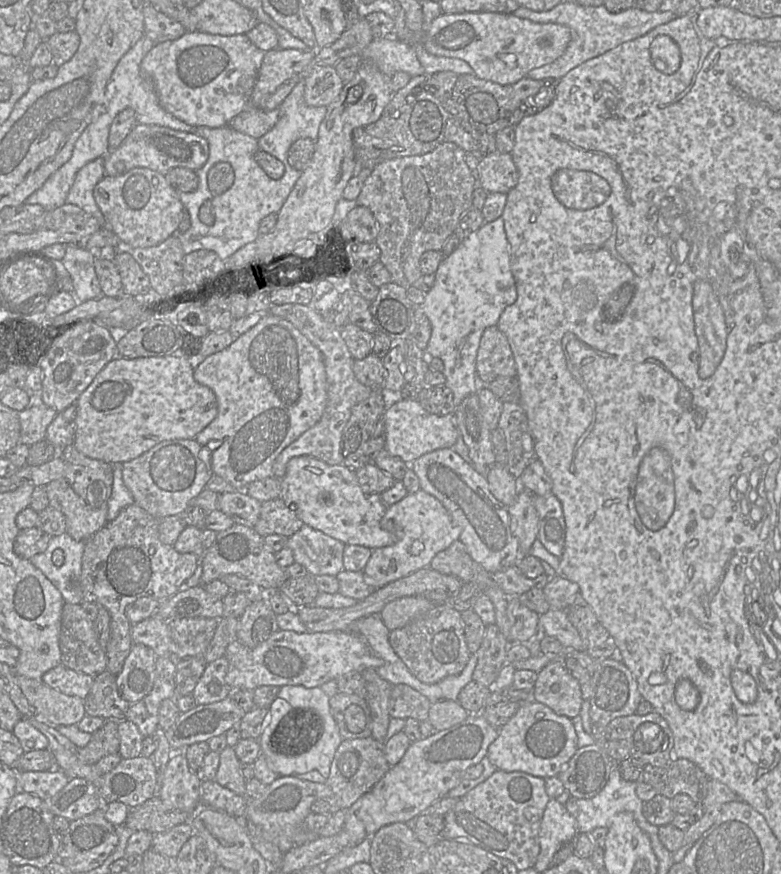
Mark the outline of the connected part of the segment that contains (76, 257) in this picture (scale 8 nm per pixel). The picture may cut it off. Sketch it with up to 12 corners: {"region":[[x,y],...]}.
{"region":[[67,244],[61,260],[81,302],[105,297],[93,252]]}

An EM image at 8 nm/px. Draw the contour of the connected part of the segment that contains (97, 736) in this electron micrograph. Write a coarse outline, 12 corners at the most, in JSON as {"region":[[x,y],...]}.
{"region":[[106,720],[86,746],[76,748],[82,763],[94,765],[118,753],[118,722]]}

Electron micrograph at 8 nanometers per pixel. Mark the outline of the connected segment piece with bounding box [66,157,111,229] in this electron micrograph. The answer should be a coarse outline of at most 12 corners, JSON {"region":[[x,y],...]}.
{"region":[[104,157],[77,172],[66,203],[111,229],[93,194],[104,176]]}

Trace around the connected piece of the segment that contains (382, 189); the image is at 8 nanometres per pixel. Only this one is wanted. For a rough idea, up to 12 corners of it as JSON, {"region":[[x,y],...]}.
{"region":[[466,152],[386,160],[357,199],[408,289],[473,208]]}

